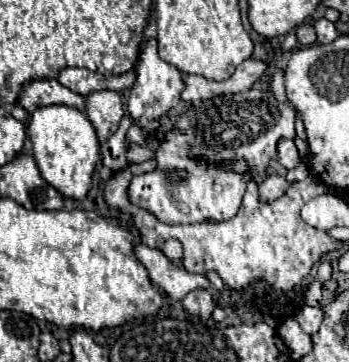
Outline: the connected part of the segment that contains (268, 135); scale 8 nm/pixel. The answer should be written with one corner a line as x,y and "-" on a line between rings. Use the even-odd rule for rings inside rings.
249,89
243,93
235,95
223,95
213,97
207,101
207,105
199,107
187,107
179,119
173,123
173,127
165,133
163,141
159,141
159,147
155,151
155,159
159,163
159,169
153,173
137,175
133,177
129,185
129,199
151,211
159,221
163,223
197,223
197,221
229,221
237,215
237,209
241,207
241,199
245,193
245,185
255,177
257,173
263,173
269,167
269,161
277,153
277,141
279,139
295,139
295,121
297,121
297,111
295,107
285,101
279,103
271,91
265,89
-
245,159
247,167
251,169
249,173
237,173
237,171
223,171
219,165
229,163
233,165
235,161
-
175,169
185,169
189,173
187,181
183,183
171,183
163,171
175,171

